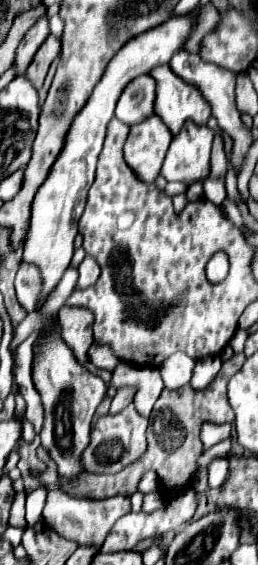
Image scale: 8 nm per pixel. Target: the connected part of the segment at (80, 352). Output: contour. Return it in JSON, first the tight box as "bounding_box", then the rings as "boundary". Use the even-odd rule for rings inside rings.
{"bounding_box":[57,306,112,385],"boundary":[[[63,306],[57,314],[57,320],[61,324],[61,340],[71,348],[71,352],[77,360],[92,374],[99,376],[108,385],[112,373],[108,370],[99,369],[89,361],[87,350],[95,342],[93,338],[93,314],[87,308],[77,306]]]}

